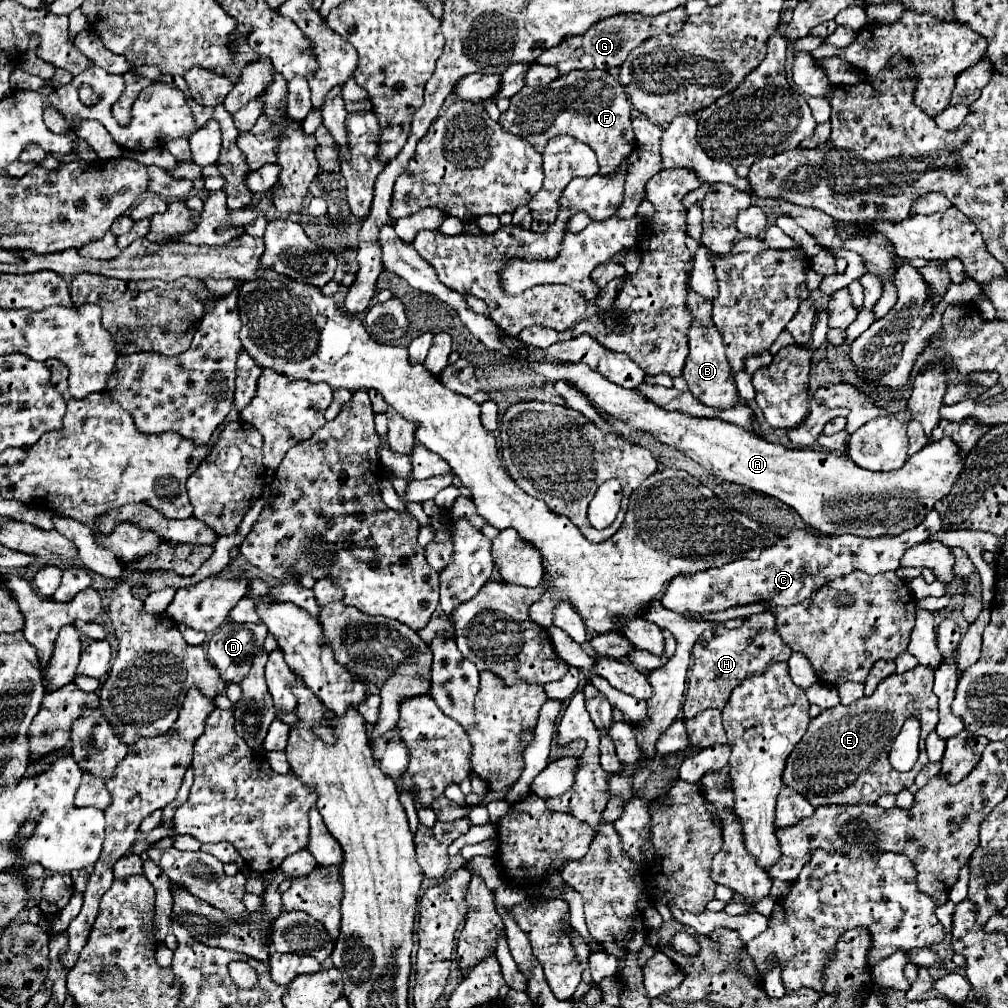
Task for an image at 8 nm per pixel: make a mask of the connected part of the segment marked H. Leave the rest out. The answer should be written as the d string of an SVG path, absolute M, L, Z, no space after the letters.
M766 610L760 614L748 616L740 628L726 628L724 624L716 624L708 628L698 642L694 644L694 666L690 668L688 688L684 696L684 718L694 718L702 710L718 708L722 710L728 702L732 690L750 674L762 672L770 662L788 662L792 650L786 642L782 642L776 630L776 616Z

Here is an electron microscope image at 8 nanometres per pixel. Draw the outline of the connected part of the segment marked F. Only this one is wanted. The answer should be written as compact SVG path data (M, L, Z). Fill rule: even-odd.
M572 70L542 88L524 86L510 98L510 108L500 116L500 126L516 136L528 138L542 154L550 136L570 134L586 142L598 156L600 174L618 172L620 164L636 148L630 128L630 102L620 82L604 70Z

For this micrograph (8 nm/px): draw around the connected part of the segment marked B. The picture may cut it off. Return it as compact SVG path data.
M690 290L688 292L688 308L694 316L694 324L688 332L690 354L686 358L686 366L684 366L682 376L688 382L688 388L698 402L702 402L704 406L710 406L710 408L726 410L728 406L738 404L740 396L738 396L736 382L734 382L734 376L730 372L730 366L728 366L728 360L726 360L726 354L724 354L722 336L712 322L712 302L696 296L696 292Z

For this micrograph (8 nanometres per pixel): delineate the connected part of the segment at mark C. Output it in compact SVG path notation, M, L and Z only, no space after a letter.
M930 512L920 526L906 530L900 536L828 536L826 540L818 540L816 530L812 528L792 530L790 534L778 538L776 544L764 548L758 560L742 558L722 568L710 568L704 572L674 578L662 596L661 603L665 608L680 614L708 614L756 602L768 602L770 610L776 610L778 606L792 606L806 600L814 590L822 588L826 582L848 576L854 570L862 570L866 574L898 570L902 554L914 544L926 542L938 530L938 512Z

